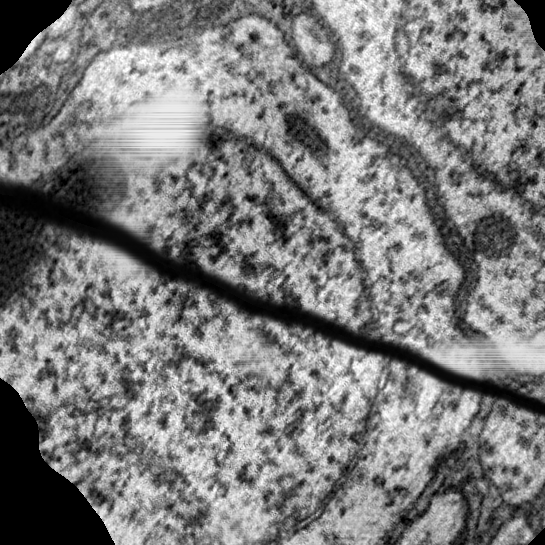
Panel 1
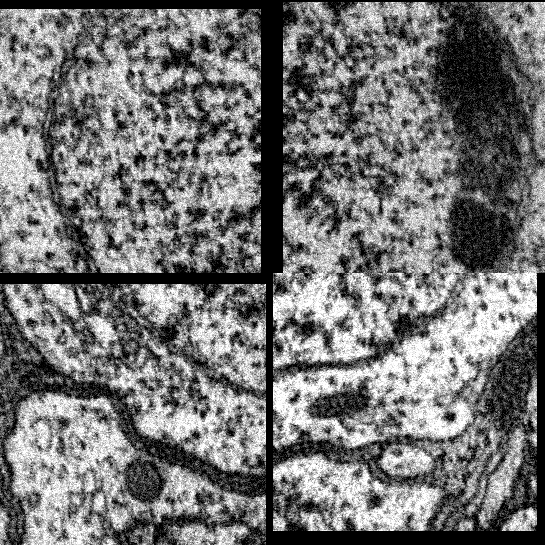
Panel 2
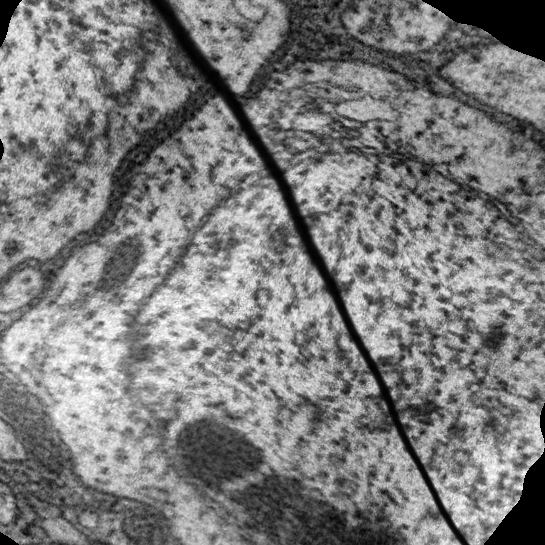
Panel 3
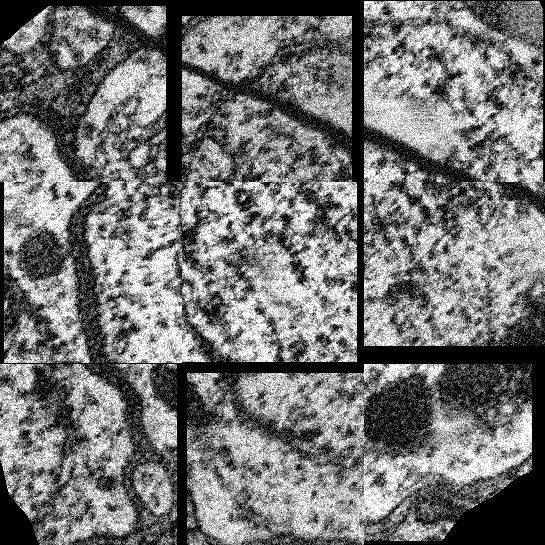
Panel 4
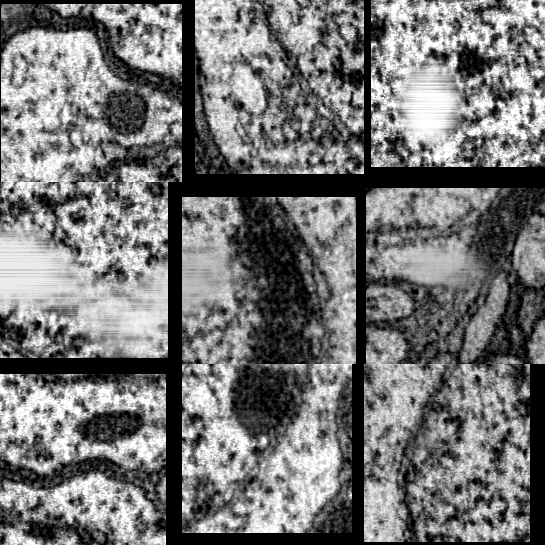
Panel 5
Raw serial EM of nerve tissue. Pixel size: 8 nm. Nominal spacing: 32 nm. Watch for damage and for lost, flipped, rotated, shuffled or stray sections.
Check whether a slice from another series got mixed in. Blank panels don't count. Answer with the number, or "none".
none

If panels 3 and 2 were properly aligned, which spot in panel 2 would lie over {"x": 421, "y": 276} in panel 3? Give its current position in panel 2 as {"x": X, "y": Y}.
{"x": 161, "y": 155}

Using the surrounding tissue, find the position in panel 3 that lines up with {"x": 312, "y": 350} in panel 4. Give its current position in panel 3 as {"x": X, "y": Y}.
{"x": 230, "y": 347}

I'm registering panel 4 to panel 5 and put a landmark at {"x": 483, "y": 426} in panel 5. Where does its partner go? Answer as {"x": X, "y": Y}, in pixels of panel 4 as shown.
{"x": 378, "y": 84}

